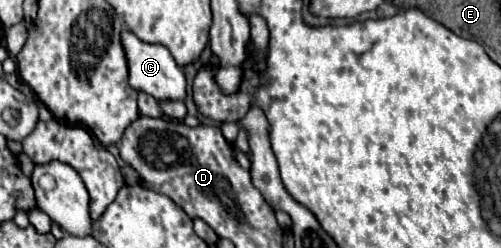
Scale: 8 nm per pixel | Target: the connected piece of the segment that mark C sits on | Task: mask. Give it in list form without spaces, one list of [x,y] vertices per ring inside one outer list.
[[[122,29],[122,49],[128,59],[128,71],[130,71],[130,85],[134,89],[146,91],[148,95],[160,99],[178,99],[182,101],[186,97],[186,79],[182,73],[182,67],[174,61],[174,57],[168,53],[164,45],[158,43],[144,43],[140,41],[130,29]]]

